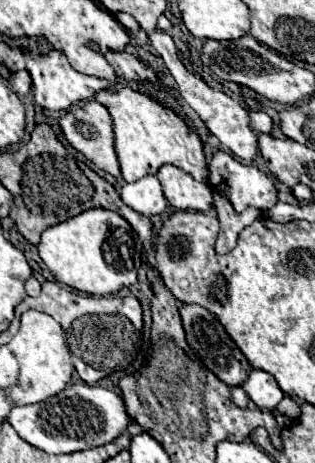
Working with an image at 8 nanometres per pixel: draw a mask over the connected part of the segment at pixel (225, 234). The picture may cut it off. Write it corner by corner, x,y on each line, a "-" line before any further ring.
214,191
213,193
214,208
217,212
217,218
220,222
220,233
215,243
215,250
218,254
224,255
235,248
235,242
237,242
237,236
239,232
249,226
255,218
261,216
259,210
255,208
247,208
245,212
237,214
233,210
233,206
223,198
220,194

